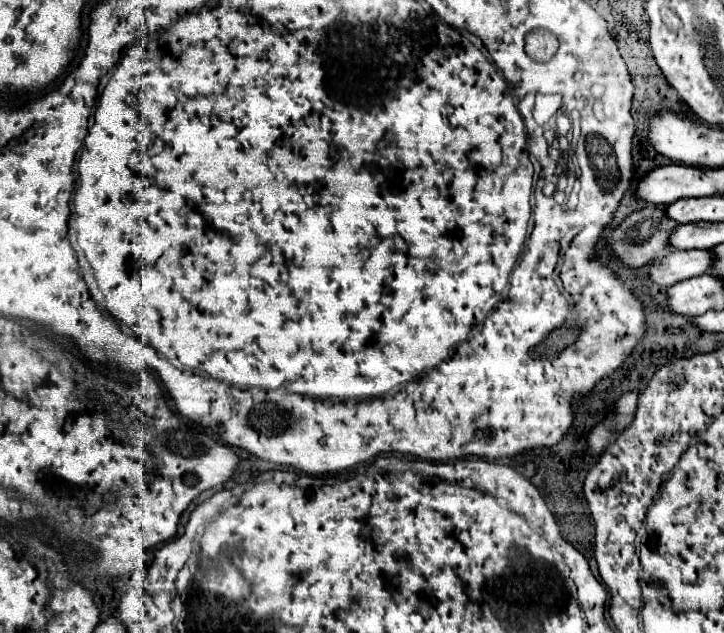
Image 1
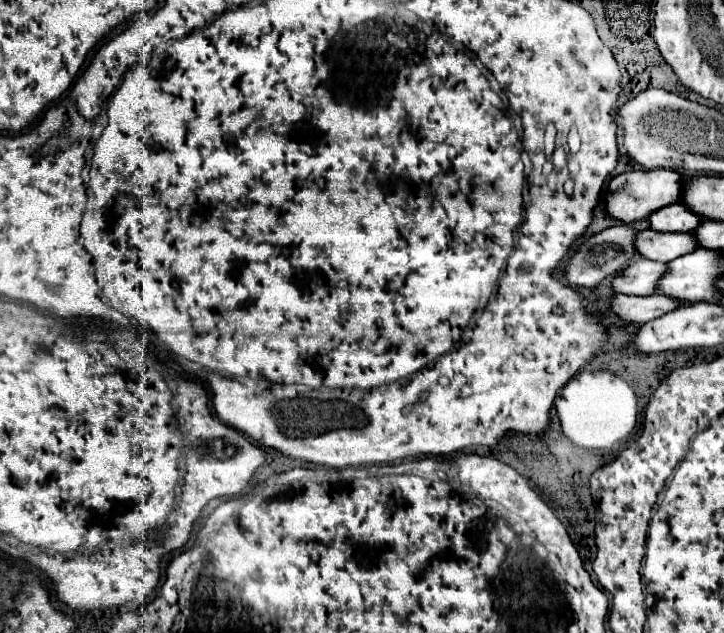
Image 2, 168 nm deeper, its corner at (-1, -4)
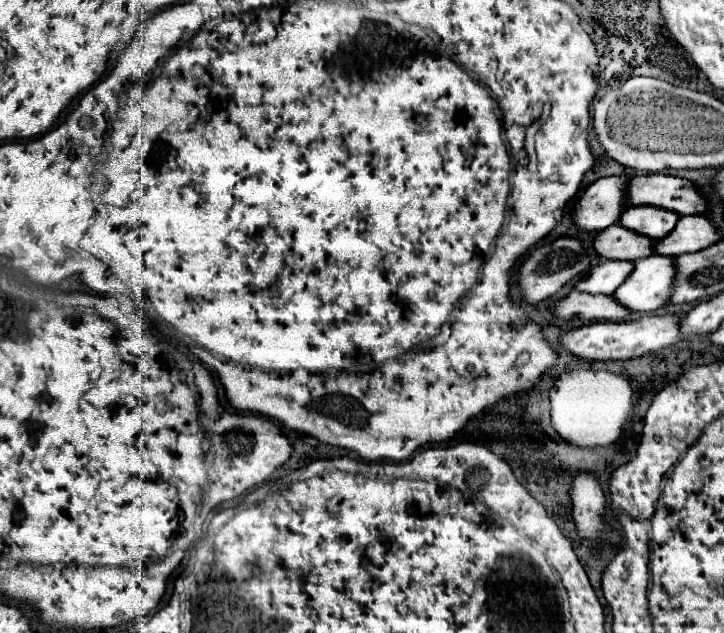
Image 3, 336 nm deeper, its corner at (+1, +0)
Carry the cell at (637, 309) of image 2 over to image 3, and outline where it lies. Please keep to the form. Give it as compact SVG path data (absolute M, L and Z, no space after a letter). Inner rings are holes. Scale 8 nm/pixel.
M572 291L566 299L558 301L554 311L562 319L570 319L572 315L578 315L588 321L624 319L632 315L632 311L620 301L616 301L612 295L592 295L580 291Z

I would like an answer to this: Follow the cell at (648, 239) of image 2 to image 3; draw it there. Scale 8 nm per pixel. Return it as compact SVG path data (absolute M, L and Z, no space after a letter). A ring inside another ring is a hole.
M610 225L594 239L594 249L604 259L638 261L656 253L656 239L628 231L620 225Z

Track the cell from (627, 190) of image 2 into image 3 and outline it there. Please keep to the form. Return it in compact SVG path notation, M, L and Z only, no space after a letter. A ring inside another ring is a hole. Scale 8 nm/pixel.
M632 175L604 177L592 183L578 199L572 219L584 231L600 231L620 221L626 205L626 189Z

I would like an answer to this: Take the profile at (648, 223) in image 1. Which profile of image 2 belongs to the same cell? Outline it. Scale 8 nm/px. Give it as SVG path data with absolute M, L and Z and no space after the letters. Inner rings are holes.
M616 225L610 227L598 235L592 235L588 241L584 241L576 253L568 259L564 265L564 277L568 279L568 285L572 287L594 287L598 285L604 277L616 275L626 267L626 263L636 255L634 249L634 235L636 231L628 225Z

